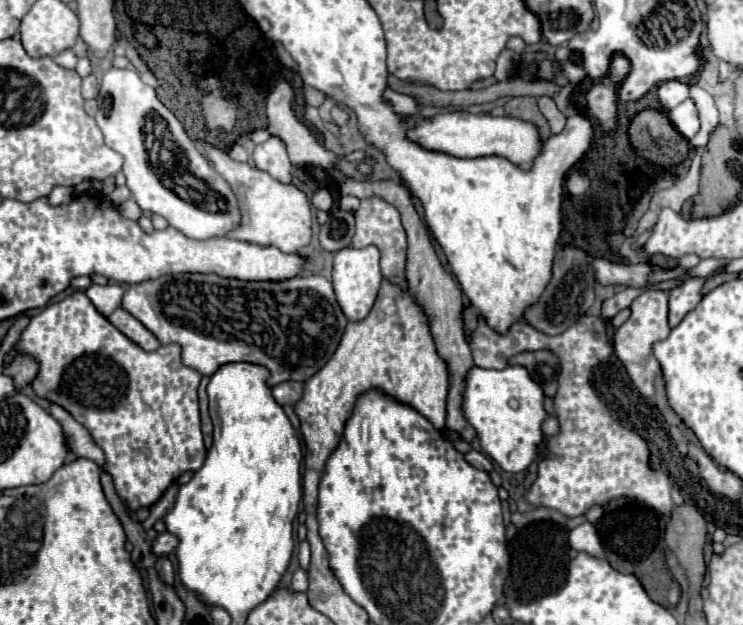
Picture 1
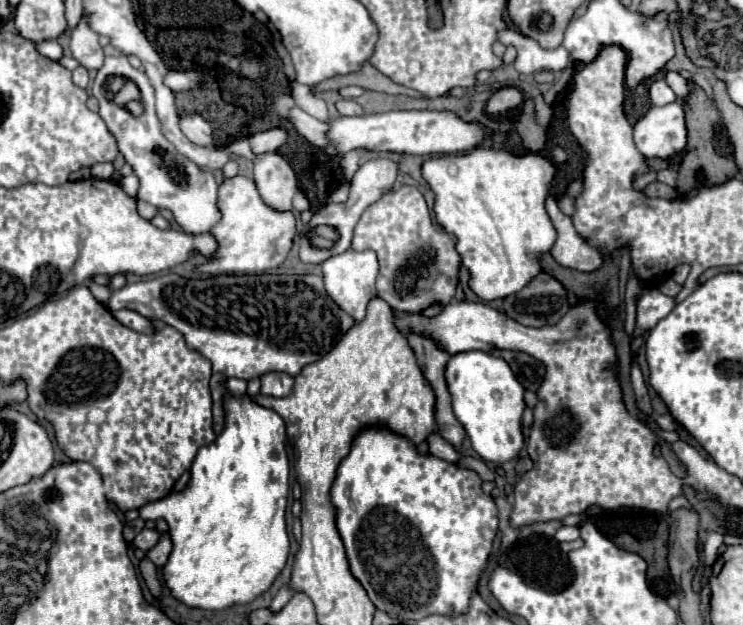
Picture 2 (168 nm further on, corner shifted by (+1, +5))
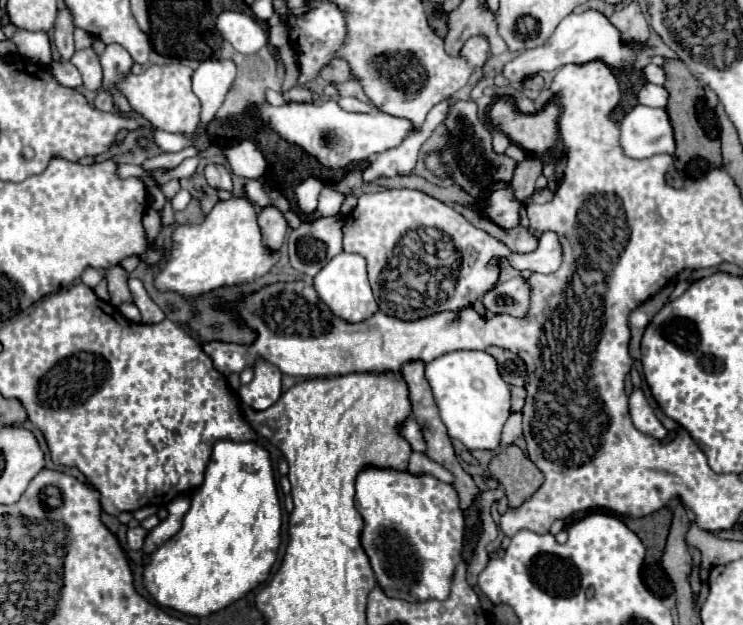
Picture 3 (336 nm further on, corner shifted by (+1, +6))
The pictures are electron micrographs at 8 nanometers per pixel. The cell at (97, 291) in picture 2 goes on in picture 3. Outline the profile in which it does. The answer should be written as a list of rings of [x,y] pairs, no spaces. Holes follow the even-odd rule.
[[[85,268],[85,272],[81,274],[81,282],[89,288],[95,288],[99,282],[101,282],[101,272],[97,268]]]

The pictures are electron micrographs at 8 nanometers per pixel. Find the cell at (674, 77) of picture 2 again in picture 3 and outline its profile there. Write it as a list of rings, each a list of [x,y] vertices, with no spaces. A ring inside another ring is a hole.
[[[647,64],[647,66],[643,68],[643,74],[645,74],[647,82],[651,82],[651,84],[663,86],[663,82],[665,82],[665,72],[663,72],[659,66],[655,66],[655,64]]]

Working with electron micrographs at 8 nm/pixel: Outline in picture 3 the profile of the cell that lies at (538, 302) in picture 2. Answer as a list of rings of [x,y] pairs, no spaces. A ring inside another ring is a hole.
[[[521,276],[511,278],[507,282],[499,282],[483,296],[481,302],[491,314],[525,316],[529,308],[529,284]]]

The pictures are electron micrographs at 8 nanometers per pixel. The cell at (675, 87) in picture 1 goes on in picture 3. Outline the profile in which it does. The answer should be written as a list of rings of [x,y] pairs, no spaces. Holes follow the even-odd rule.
[[[645,84],[639,94],[637,94],[637,102],[643,106],[655,106],[655,108],[665,108],[667,104],[667,92],[663,86],[655,86],[655,84]]]

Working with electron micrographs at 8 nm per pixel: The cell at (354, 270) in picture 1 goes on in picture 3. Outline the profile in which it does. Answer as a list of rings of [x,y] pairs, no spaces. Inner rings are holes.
[[[349,252],[337,254],[313,278],[313,288],[317,290],[317,296],[321,296],[321,302],[327,304],[331,308],[331,312],[335,316],[341,316],[341,320],[345,320],[345,322],[355,324],[355,322],[367,320],[369,316],[373,316],[379,310],[377,302],[373,298],[369,280],[367,280],[365,260],[359,254],[349,254]]]

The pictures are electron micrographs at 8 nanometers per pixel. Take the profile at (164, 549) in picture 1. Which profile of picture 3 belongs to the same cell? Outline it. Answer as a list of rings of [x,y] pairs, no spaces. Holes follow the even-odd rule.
[[[141,526],[129,528],[129,530],[127,530],[127,546],[129,546],[131,550],[141,550],[145,536],[147,536],[147,530],[143,530]]]

